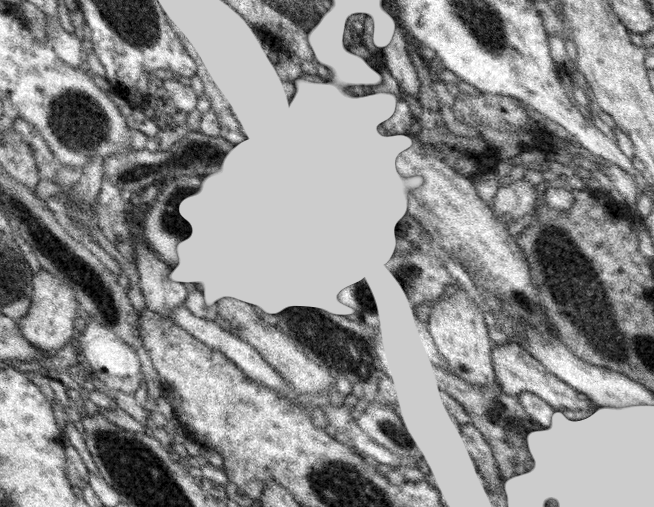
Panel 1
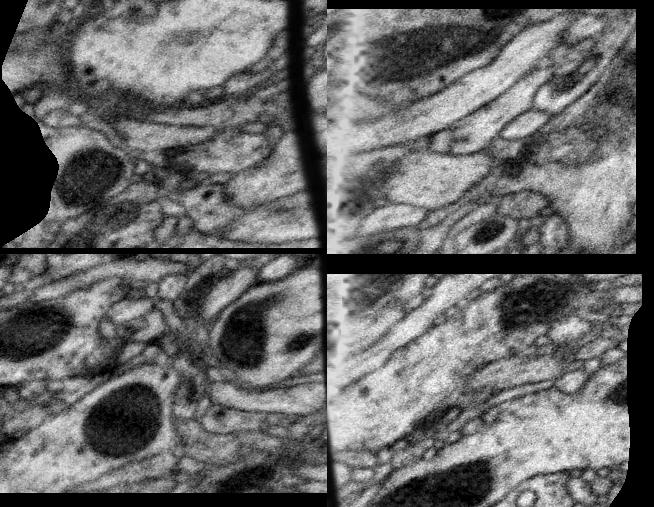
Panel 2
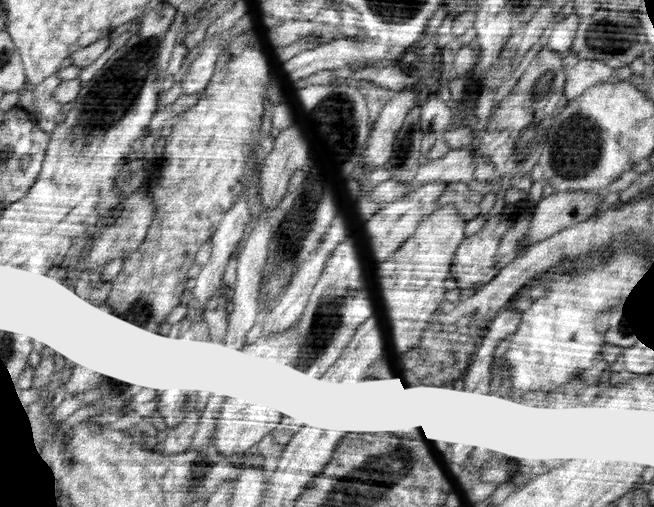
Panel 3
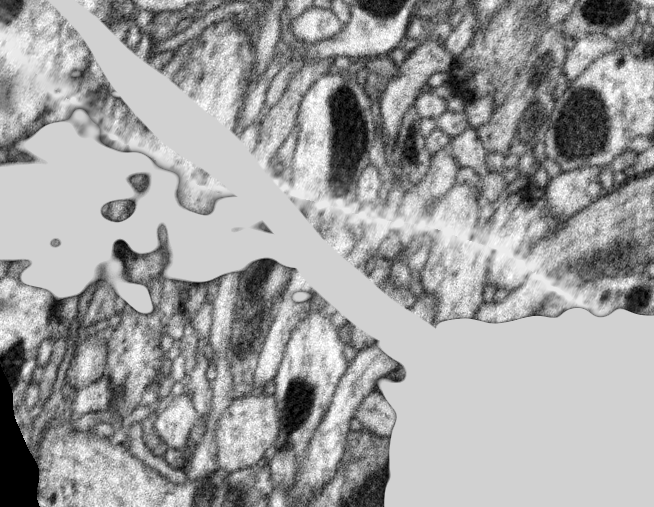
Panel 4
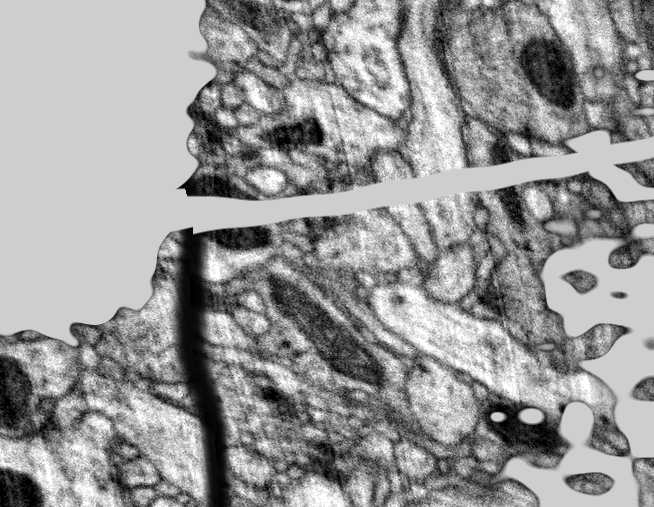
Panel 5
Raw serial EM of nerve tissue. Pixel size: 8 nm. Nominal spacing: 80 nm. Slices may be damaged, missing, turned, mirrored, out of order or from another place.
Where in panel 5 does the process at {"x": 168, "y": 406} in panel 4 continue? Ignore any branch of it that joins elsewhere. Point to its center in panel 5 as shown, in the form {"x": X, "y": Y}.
{"x": 413, "y": 461}

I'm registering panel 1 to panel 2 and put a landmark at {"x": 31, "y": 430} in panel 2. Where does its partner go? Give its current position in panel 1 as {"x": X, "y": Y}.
{"x": 42, "y": 37}

